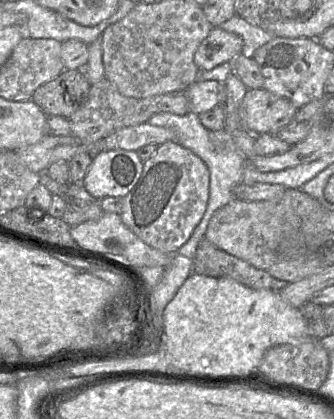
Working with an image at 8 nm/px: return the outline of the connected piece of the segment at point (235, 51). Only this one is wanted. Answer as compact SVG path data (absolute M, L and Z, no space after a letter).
M213 27L194 54L194 63L200 71L211 70L229 62L243 52L243 40L235 33Z

